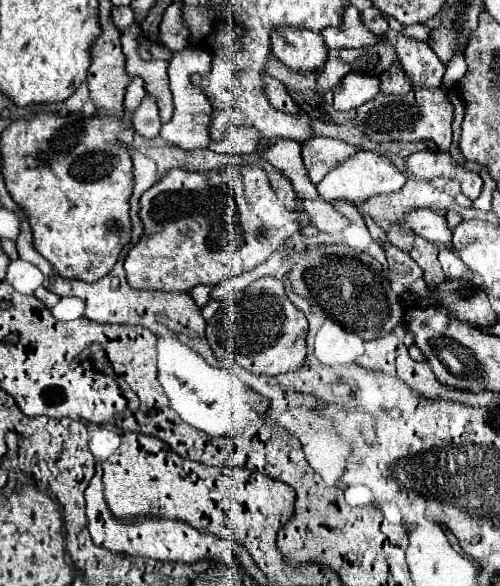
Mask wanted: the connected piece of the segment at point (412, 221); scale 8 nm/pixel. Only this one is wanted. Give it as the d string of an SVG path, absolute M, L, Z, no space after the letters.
M415 209L413 213L405 215L405 225L401 227L401 231L405 231L405 227L431 243L451 247L453 231L449 229L445 215L441 215L433 209Z

